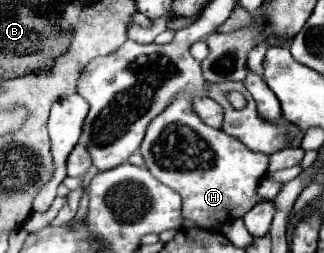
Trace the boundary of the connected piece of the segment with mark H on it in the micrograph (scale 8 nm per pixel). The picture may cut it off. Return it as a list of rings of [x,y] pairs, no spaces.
[[[186,96],[174,100],[146,128],[140,152],[146,168],[182,198],[182,216],[202,228],[218,228],[230,218],[242,218],[262,200],[256,194],[260,178],[266,174],[268,156],[250,152],[242,142],[222,130],[206,126],[186,102]]]

